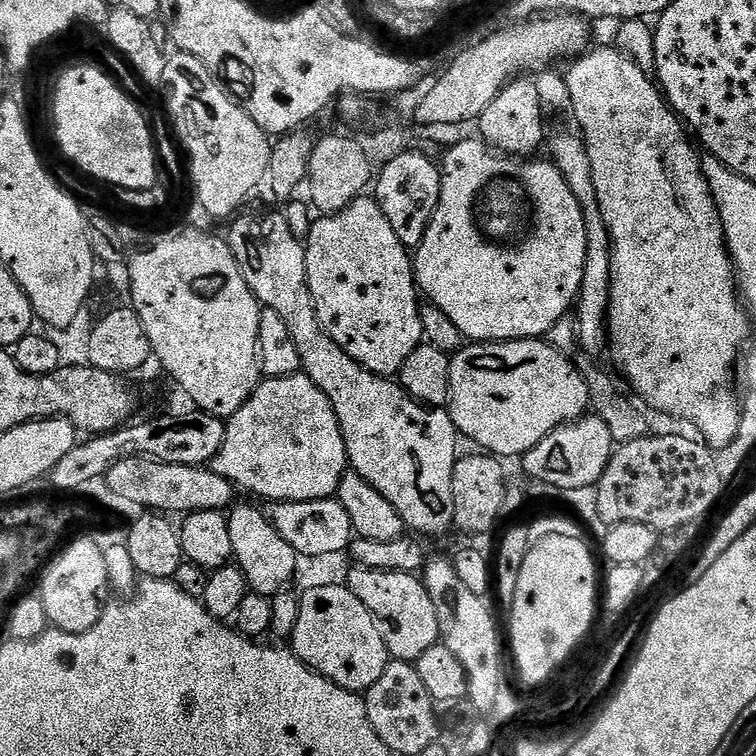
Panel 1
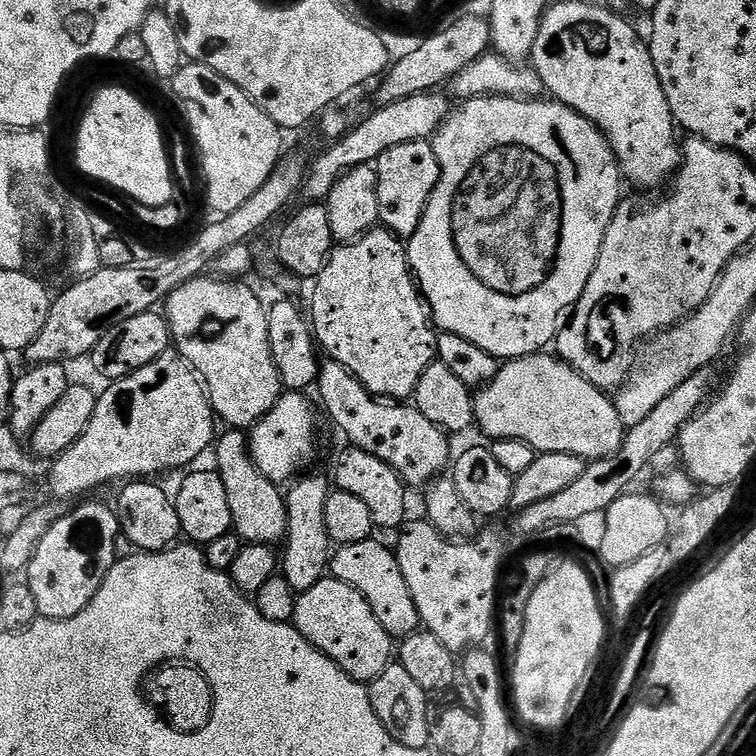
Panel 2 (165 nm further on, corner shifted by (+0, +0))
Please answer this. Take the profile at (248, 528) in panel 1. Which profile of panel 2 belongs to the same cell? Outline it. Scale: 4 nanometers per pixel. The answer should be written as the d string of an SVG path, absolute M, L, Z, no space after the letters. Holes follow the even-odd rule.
M240 430L221 431L214 440L215 452L214 468L222 478L222 486L226 486L226 502L230 502L230 518L236 535L250 544L279 545L288 534L285 493L279 492L278 484L266 478L252 461L249 437Z

